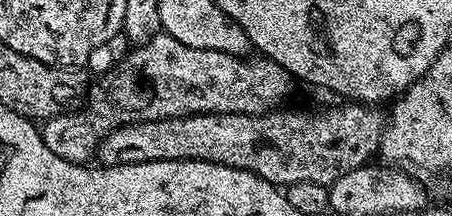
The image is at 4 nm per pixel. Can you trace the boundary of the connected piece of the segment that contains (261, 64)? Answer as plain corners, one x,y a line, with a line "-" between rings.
159,31
150,41
131,48
131,53
114,63
88,89
88,100
81,109
57,113
41,122
44,143
60,159
86,163
97,154
98,145
112,131
137,121
187,117
193,113
272,113
285,106
290,97
292,78
275,61
250,61
220,51
184,47

